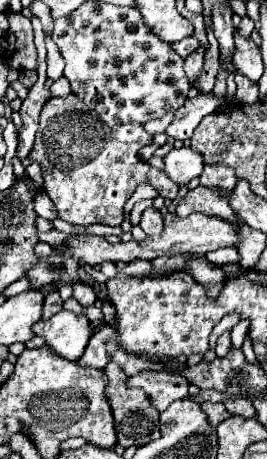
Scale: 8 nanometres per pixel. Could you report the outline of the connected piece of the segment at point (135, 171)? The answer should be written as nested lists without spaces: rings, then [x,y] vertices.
[[[70,94],[66,98],[50,98],[44,104],[30,160],[42,164],[44,190],[62,220],[80,226],[120,226],[124,204],[140,182],[152,182],[166,200],[174,200],[178,194],[176,182],[168,180],[166,174],[154,172],[148,162],[138,158],[138,150],[150,142],[152,134],[142,124],[130,122],[110,128],[78,96]]]

